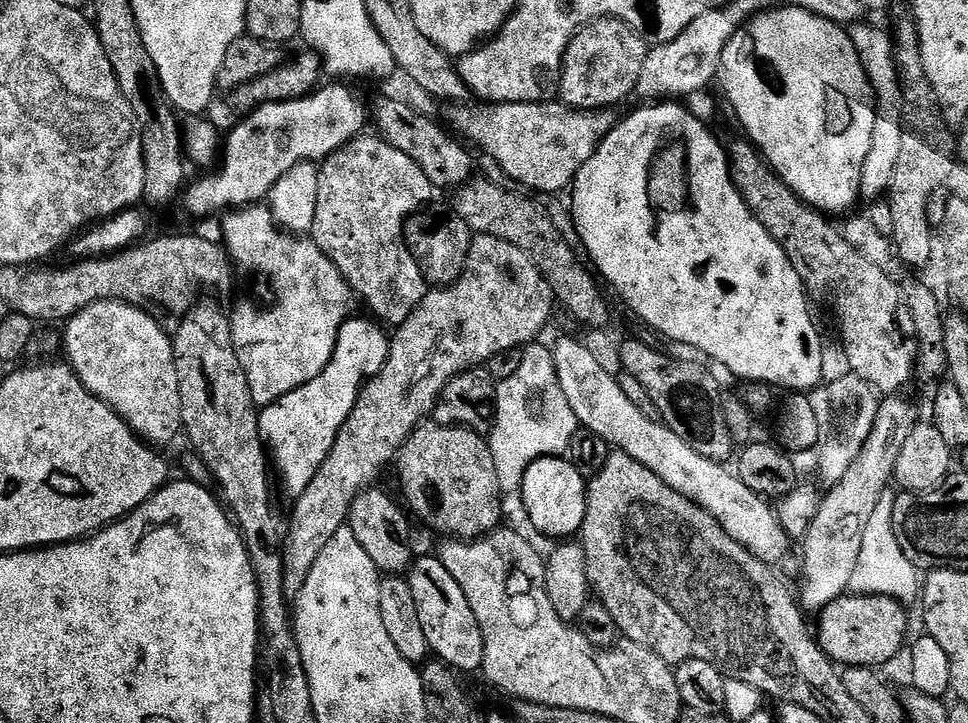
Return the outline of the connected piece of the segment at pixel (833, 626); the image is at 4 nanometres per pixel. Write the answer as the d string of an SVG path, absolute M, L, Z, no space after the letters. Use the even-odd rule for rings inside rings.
M839 596L818 613L820 648L837 665L879 669L880 664L905 651L904 639L908 636L907 610L903 603L890 596Z

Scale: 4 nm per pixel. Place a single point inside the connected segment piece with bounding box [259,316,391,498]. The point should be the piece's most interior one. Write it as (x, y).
(301, 427)

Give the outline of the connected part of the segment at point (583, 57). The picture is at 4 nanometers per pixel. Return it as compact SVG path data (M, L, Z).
M594 20L576 33L564 52L564 69L560 79L559 99L569 108L577 110L608 110L612 104L620 104L628 95L636 92L636 83L642 78L643 66L650 48L643 36L639 36L628 24L620 20Z

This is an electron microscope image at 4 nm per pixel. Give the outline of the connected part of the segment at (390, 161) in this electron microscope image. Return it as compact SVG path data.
M368 135L357 136L319 165L318 206L310 236L335 262L353 293L368 303L368 308L373 313L368 312L385 325L399 326L406 322L406 318L410 318L410 314L414 314L424 295L430 291L428 279L424 276L416 255L408 247L404 230L411 216L431 205L428 203L432 200L434 186L430 178L426 178L422 166L414 162L414 158L402 154L402 150L390 146L379 135Z

